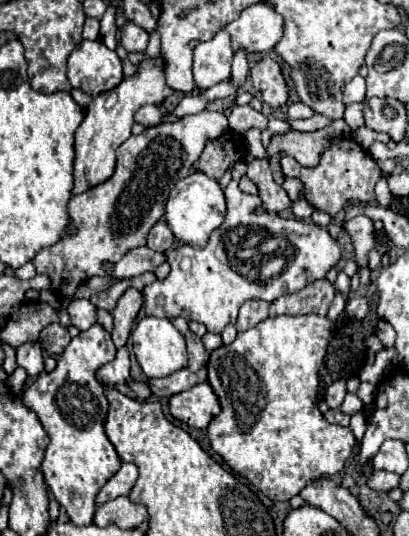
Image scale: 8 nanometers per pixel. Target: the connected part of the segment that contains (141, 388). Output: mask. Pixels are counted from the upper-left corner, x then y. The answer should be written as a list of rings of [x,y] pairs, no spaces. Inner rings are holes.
[[[131,378],[127,381],[127,383],[136,393],[137,400],[140,402],[148,399],[152,394],[146,383],[137,382],[132,380]]]

